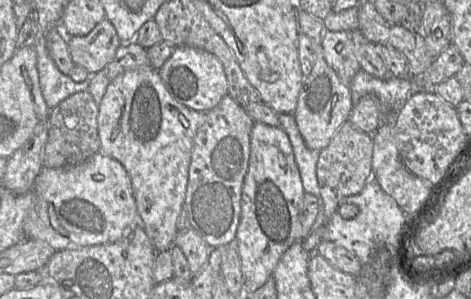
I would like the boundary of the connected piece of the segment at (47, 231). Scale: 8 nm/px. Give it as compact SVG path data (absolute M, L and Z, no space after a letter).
M102 153L68 167L42 167L33 188L35 204L24 223L25 240L41 240L55 251L114 243L141 226L131 179L117 160Z

